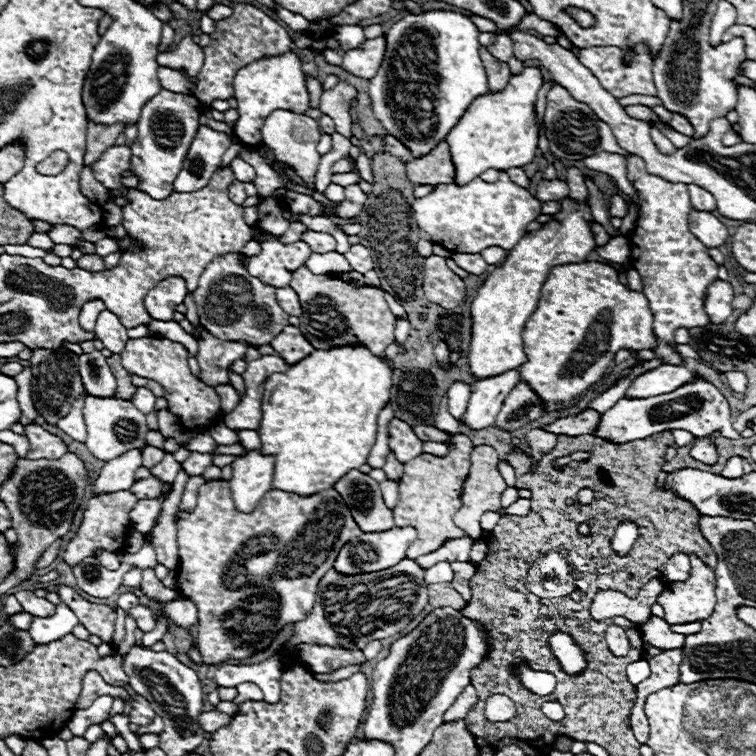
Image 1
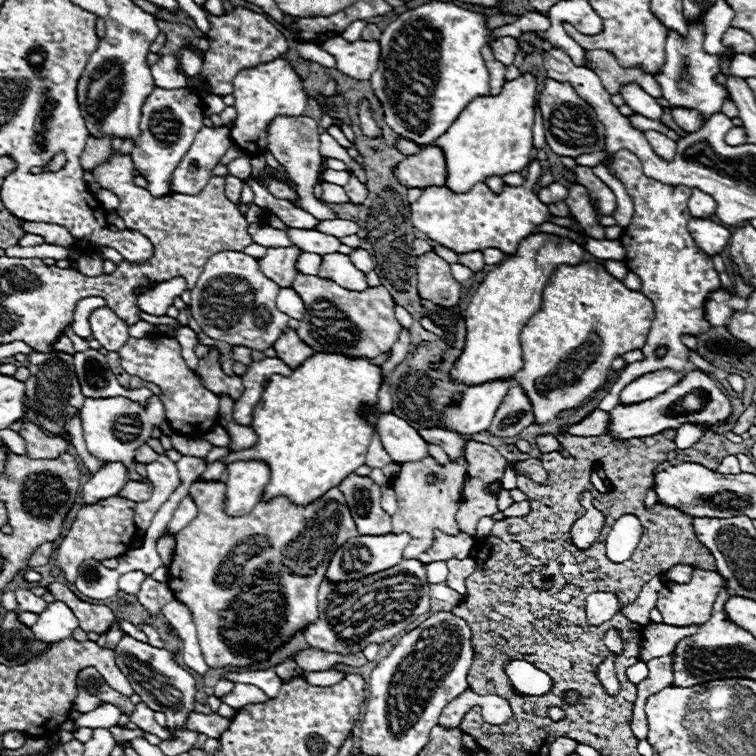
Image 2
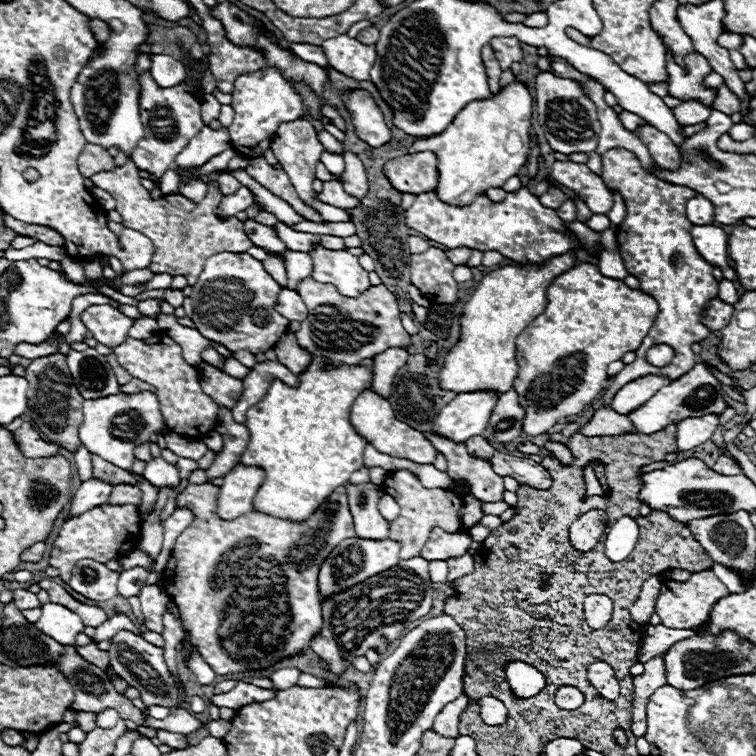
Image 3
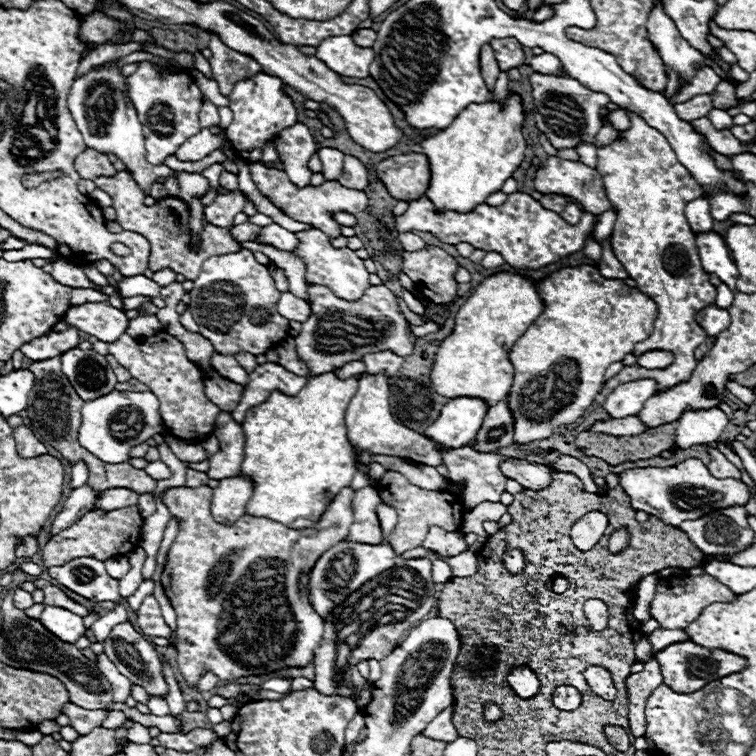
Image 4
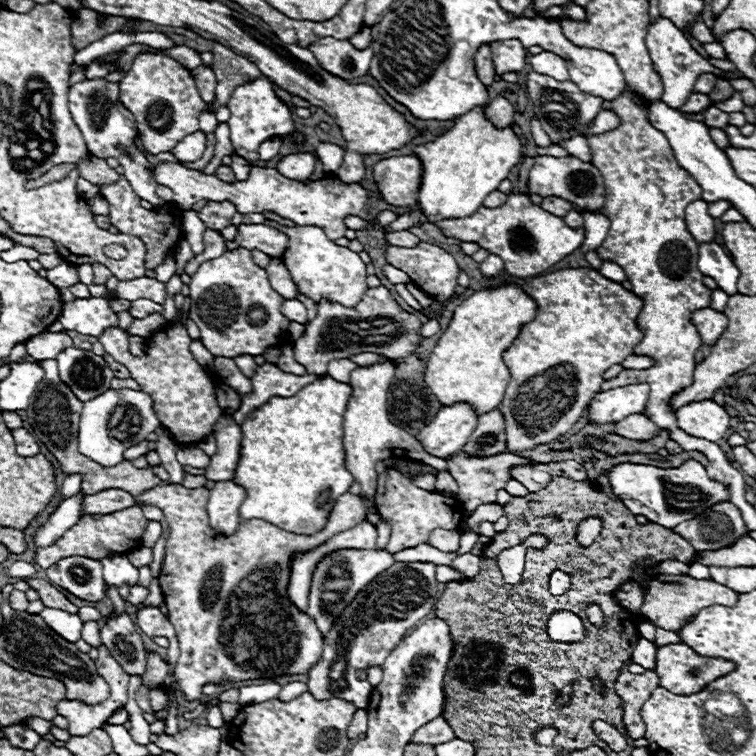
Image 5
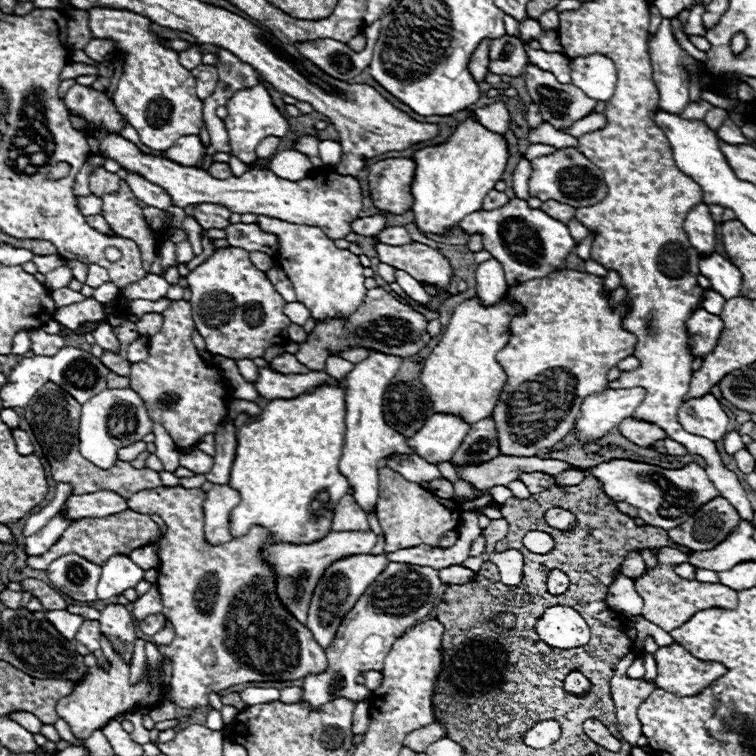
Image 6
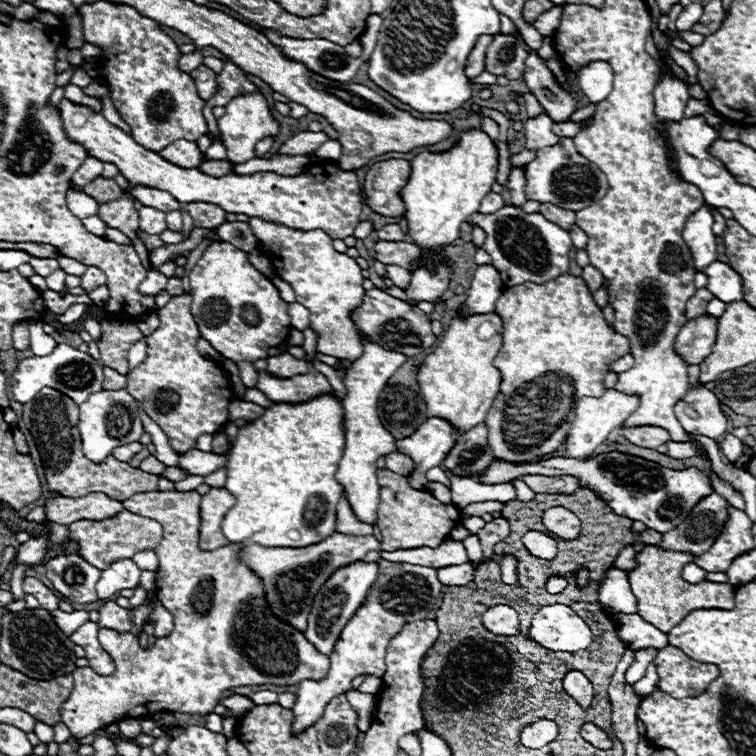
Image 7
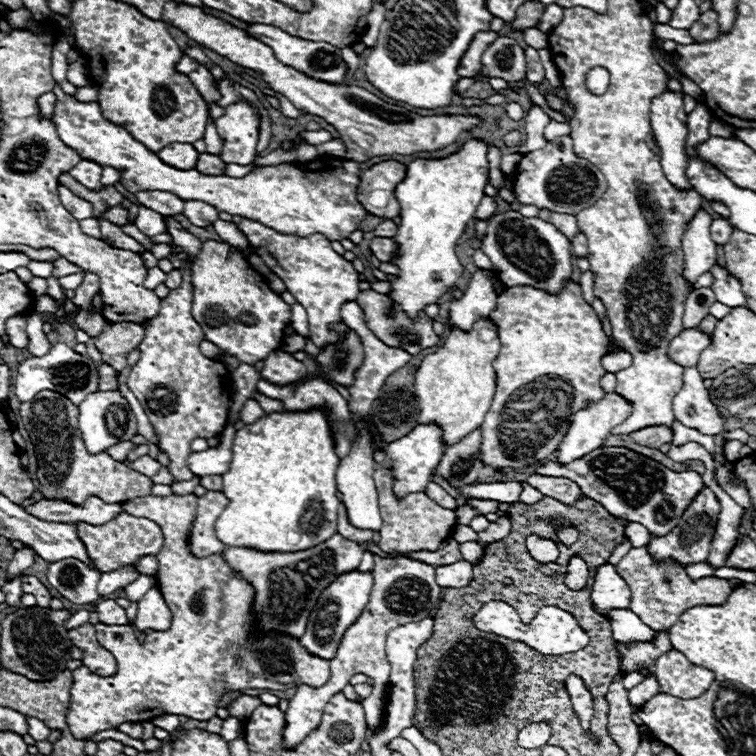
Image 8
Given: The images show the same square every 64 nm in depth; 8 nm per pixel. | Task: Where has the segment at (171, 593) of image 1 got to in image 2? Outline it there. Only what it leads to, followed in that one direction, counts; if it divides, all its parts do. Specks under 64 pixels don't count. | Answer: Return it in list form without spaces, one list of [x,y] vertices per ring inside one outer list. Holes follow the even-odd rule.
[[[150,576],[144,580],[140,592],[138,592],[138,602],[144,606],[148,616],[156,616],[162,606],[166,606],[168,602],[174,600],[174,594],[170,592],[166,582],[156,582]]]

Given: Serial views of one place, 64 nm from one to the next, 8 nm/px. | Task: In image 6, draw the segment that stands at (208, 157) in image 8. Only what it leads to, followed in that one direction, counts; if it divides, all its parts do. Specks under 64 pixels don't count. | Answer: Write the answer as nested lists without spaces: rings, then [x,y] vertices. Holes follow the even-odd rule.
[[[214,162],[214,164],[208,168],[208,174],[210,174],[210,176],[216,176],[216,178],[228,178],[228,176],[232,176],[232,170],[230,170],[230,166],[224,164],[224,162]]]

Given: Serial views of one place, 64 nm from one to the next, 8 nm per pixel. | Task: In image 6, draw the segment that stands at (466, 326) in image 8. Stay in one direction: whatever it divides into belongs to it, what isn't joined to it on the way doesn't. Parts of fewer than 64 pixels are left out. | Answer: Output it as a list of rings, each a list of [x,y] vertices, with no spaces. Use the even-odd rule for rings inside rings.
[[[490,258],[488,262],[478,264],[478,270],[476,270],[476,298],[484,306],[496,304],[504,296],[506,290],[508,290],[508,286],[504,282],[504,272],[500,268],[500,262]]]

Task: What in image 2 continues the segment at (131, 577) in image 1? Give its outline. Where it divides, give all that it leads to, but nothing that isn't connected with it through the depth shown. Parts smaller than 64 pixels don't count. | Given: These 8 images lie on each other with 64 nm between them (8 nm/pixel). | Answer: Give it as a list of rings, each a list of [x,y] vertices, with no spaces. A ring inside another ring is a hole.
[[[136,570],[136,572],[128,572],[124,574],[120,580],[118,580],[118,588],[120,592],[126,592],[126,594],[136,594],[140,590],[140,584],[146,580],[146,574]]]

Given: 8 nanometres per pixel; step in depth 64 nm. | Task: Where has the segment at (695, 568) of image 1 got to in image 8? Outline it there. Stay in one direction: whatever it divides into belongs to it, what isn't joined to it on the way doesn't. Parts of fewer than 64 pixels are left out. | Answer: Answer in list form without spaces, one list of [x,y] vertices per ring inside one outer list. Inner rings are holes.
[[[624,540],[622,544],[618,544],[610,556],[610,564],[618,564],[616,570],[618,574],[626,580],[632,598],[630,598],[630,610],[636,612],[640,616],[640,620],[644,620],[644,624],[650,626],[655,631],[668,630],[674,625],[674,622],[682,616],[682,612],[686,612],[688,608],[700,606],[700,604],[720,604],[728,598],[730,582],[724,578],[716,578],[716,576],[706,576],[700,580],[690,580],[688,574],[676,566],[666,562],[666,570],[660,566],[654,566],[650,560],[650,554],[646,552],[646,548],[632,548],[630,540]]]

